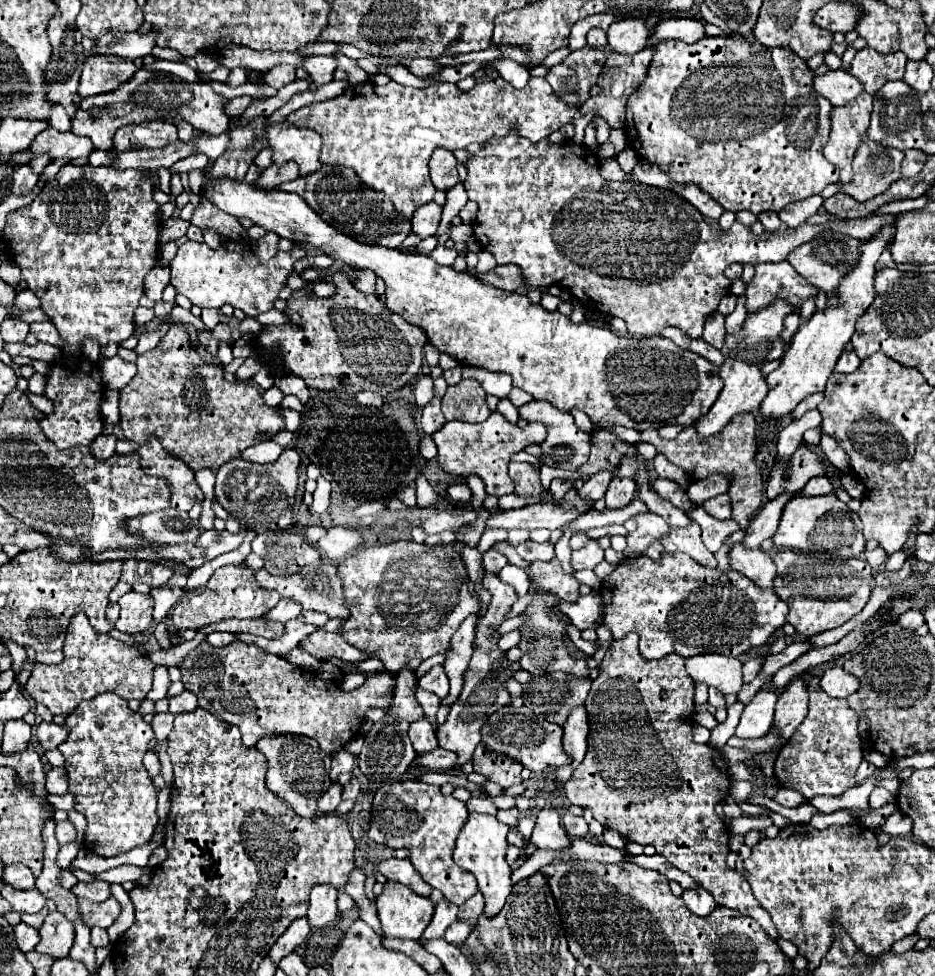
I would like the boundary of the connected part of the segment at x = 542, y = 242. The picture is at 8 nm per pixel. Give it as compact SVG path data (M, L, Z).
M514 133L484 143L480 153L470 155L466 169L468 179L464 181L464 189L468 199L478 203L474 239L496 257L498 265L514 263L522 267L522 275L532 287L548 287L552 283L568 287L586 309L624 319L630 335L640 339L660 335L664 327L678 327L688 337L700 339L706 319L718 309L720 299L730 293L730 279L724 275L730 263L758 265L784 261L800 243L808 243L808 239L814 239L820 231L840 231L868 241L872 235L878 235L884 225L896 221L896 215L868 215L860 219L836 219L824 225L802 223L794 229L780 227L774 233L764 231L762 235L754 235L740 223L722 231L720 227L706 225L694 205L668 189L636 181L602 179L596 155L582 143L564 141L564 145L548 145L544 139L530 143Z

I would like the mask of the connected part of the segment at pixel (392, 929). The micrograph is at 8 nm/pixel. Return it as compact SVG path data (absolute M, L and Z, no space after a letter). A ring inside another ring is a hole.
M386 881L382 895L376 897L382 937L420 939L434 915L434 903L416 895L406 885Z

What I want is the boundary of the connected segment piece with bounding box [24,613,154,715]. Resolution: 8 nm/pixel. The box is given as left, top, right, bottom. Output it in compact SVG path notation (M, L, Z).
M84 613L72 617L66 641L64 641L64 661L60 665L38 663L26 683L26 693L52 711L52 715L68 715L78 707L80 701L92 699L100 693L116 693L122 699L142 701L152 687L154 663L140 655L134 647L112 639L104 633L96 633Z

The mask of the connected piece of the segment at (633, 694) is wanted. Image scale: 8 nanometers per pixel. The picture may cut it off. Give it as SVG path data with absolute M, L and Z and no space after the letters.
M628 633L626 637L610 643L598 671L600 673L592 681L592 689L584 703L590 723L588 751L564 787L568 801L590 809L598 823L606 829L618 831L628 841L654 845L670 865L688 873L700 887L714 895L718 905L738 909L742 915L756 919L762 929L776 939L776 927L770 915L760 907L760 903L756 903L746 879L736 869L726 865L726 857L730 853L730 829L722 823L714 809L726 799L730 789L728 765L722 753L714 753L714 747L692 739L690 721L694 715L694 683L686 673L684 659L670 653L658 661L644 661L638 653L638 635Z

